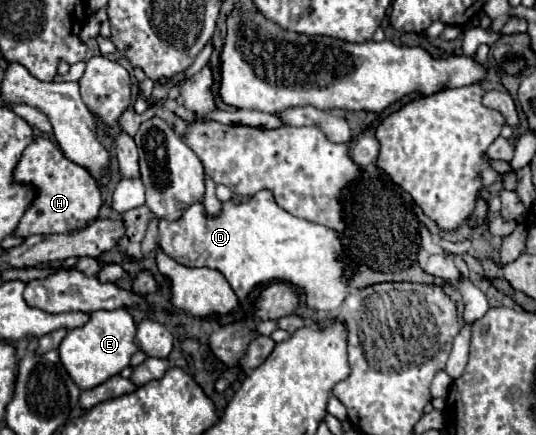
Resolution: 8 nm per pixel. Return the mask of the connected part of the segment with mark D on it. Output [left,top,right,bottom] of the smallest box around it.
[159,190,349,312]

